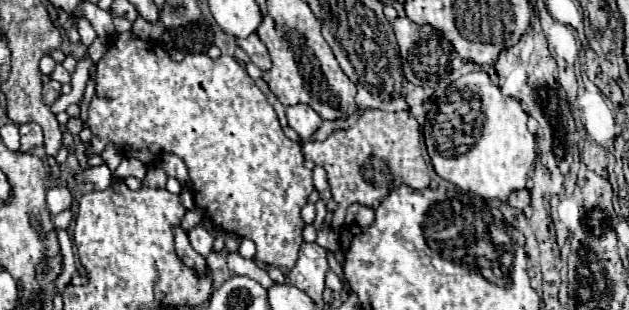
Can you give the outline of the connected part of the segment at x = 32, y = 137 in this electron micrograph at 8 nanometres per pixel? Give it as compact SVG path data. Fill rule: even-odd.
M35 122L21 124L21 146L18 152L29 152L35 146L43 146L41 126L35 124Z

